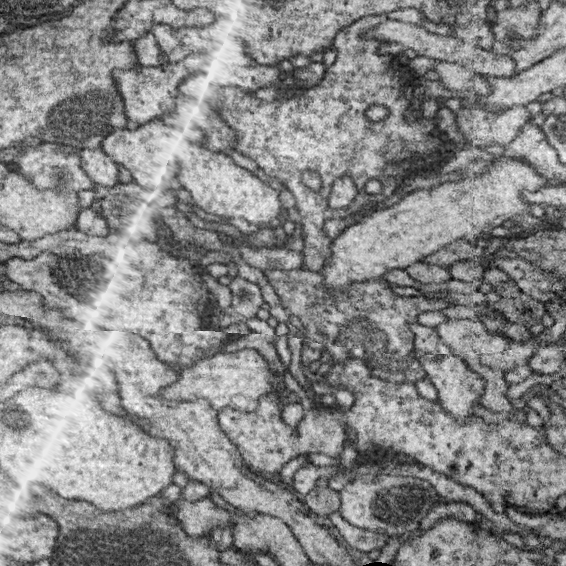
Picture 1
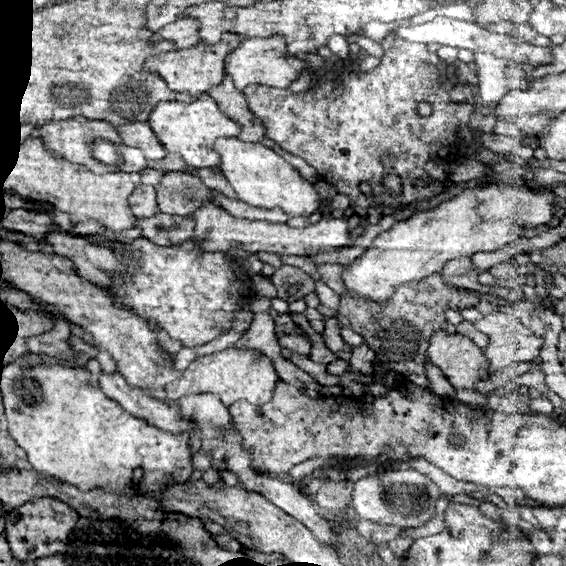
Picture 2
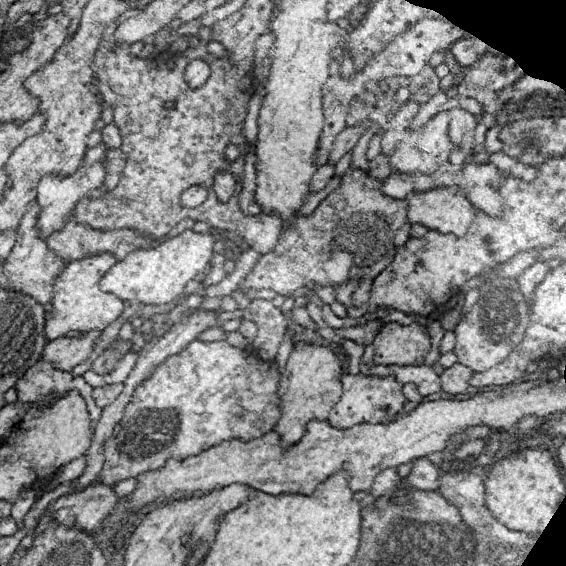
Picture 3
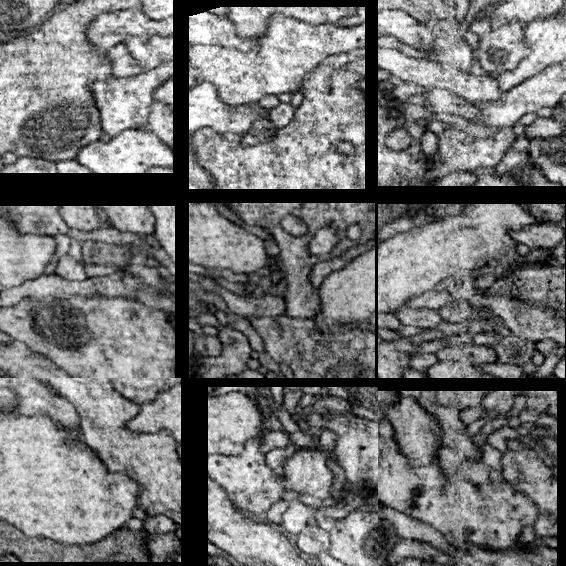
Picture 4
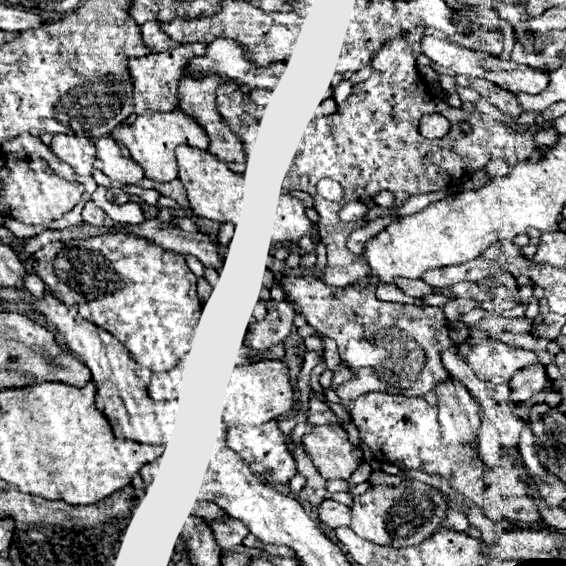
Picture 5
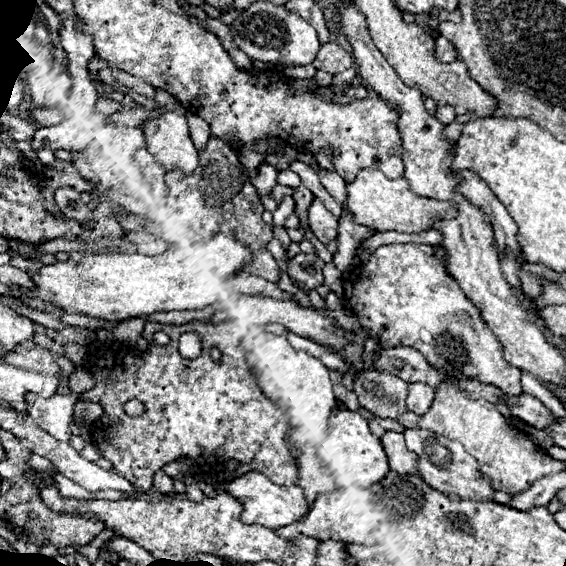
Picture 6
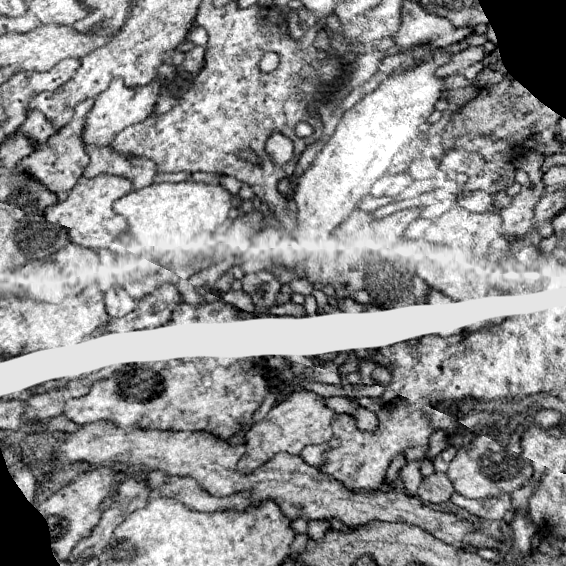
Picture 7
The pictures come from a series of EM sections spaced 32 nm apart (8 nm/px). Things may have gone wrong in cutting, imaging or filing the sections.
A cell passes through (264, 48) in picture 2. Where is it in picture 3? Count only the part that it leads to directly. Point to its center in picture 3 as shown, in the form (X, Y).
(58, 196)

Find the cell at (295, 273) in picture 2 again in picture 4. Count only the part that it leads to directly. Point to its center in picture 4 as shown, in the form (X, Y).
(233, 360)

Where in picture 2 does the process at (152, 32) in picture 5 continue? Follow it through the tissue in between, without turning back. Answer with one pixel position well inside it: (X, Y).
(184, 34)

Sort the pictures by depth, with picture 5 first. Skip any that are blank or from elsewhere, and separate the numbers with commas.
5, 3, 4, 1, 7, 6, 2

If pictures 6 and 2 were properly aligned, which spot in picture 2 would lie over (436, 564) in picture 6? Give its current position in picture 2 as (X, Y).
(74, 50)

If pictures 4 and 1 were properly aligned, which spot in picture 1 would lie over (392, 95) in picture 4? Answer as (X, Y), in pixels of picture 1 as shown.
(409, 69)

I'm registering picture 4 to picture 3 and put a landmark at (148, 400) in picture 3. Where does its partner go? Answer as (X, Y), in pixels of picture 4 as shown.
(87, 307)

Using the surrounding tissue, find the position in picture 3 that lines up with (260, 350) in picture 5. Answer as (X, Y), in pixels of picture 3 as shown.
(280, 349)

